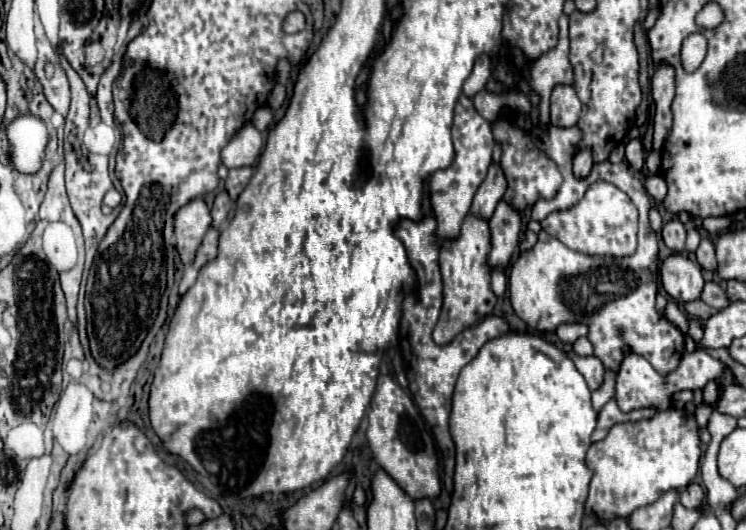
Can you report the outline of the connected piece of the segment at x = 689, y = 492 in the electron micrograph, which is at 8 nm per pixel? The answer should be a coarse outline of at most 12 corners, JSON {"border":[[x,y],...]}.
{"border":[[693,482],[681,490],[685,508],[699,508],[705,502],[705,490]]}

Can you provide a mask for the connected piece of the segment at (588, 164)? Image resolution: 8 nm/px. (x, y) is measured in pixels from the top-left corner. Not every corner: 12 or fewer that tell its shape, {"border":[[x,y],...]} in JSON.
{"border":[[581,148],[573,158],[575,178],[587,178],[593,168],[591,150]]}

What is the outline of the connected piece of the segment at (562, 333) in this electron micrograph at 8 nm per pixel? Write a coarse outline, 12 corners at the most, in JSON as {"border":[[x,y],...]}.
{"border":[[583,324],[559,326],[555,334],[563,344],[573,344],[587,334]]}

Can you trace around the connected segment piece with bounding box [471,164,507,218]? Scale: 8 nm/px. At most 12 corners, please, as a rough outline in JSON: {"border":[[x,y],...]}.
{"border":[[491,164],[487,178],[473,198],[471,210],[495,212],[507,190],[507,176]]}

